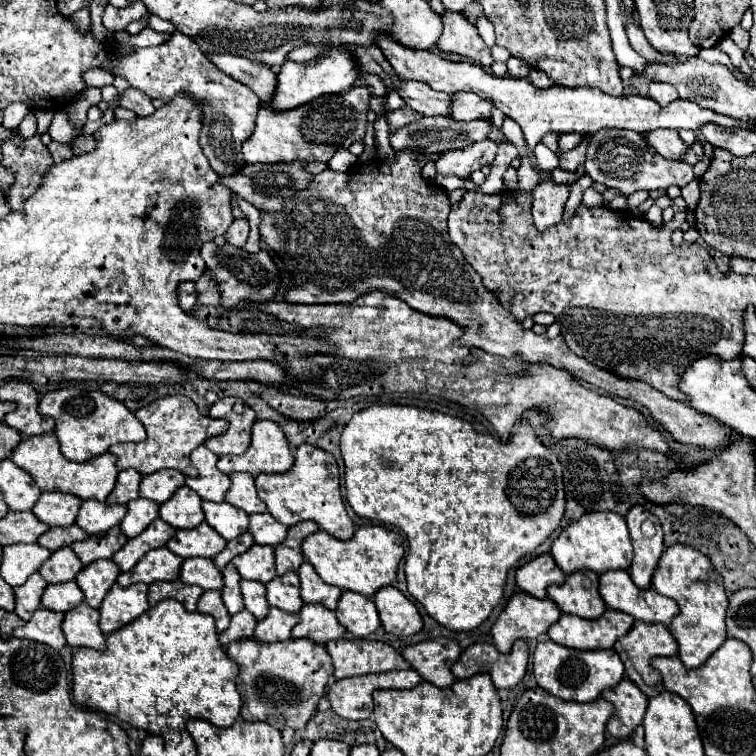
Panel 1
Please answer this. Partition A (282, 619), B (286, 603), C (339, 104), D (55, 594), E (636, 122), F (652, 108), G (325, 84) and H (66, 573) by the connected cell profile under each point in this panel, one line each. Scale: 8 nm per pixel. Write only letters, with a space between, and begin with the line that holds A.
A
B
C
D
E F
G
H

